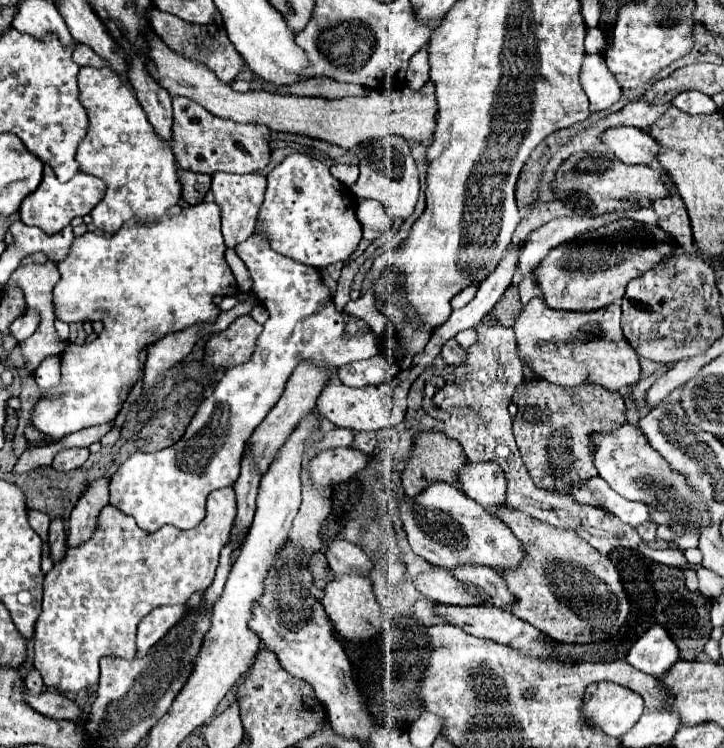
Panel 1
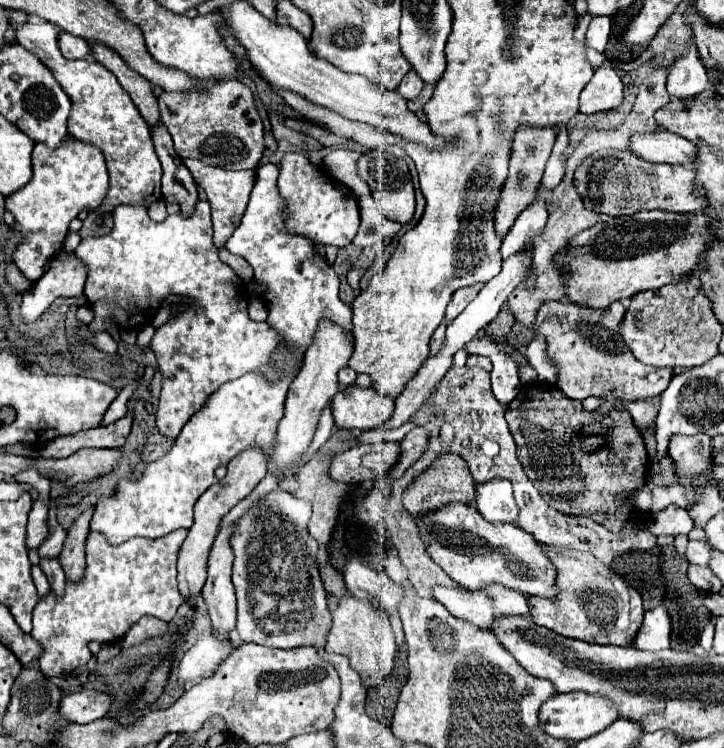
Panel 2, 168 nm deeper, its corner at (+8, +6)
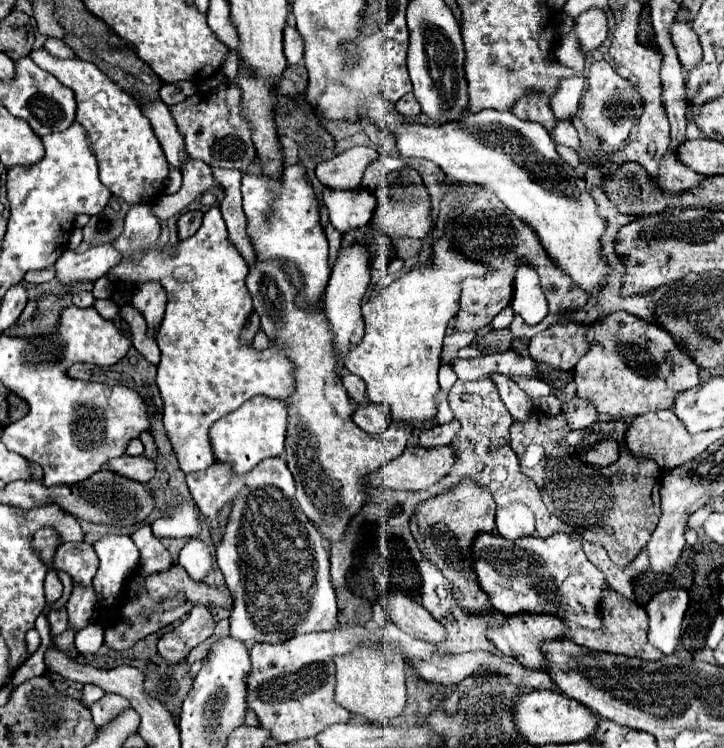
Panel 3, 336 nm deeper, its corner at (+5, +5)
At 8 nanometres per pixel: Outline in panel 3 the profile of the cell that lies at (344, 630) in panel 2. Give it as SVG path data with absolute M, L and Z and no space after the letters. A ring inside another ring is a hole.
M369 644L357 648L349 656L335 658L337 664L337 704L347 708L351 714L365 718L365 722L387 726L393 718L401 716L407 692L405 692L405 664L393 646L373 648Z

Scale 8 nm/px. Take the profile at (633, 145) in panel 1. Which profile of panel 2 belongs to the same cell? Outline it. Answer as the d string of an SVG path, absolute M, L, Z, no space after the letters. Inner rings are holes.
M658 129L654 133L634 133L630 151L650 163L688 163L696 157L696 147L684 137Z

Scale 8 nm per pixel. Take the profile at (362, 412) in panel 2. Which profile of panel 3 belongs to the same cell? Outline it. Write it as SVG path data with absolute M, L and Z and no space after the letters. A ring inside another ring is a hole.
M371 402L365 406L357 406L353 414L353 422L369 434L381 434L391 422L389 408L383 404L371 404Z

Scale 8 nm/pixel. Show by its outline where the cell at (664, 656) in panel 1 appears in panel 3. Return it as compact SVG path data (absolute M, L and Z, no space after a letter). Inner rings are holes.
M663 590L655 594L645 610L649 614L649 640L665 654L673 654L681 636L681 622L689 608L687 590Z

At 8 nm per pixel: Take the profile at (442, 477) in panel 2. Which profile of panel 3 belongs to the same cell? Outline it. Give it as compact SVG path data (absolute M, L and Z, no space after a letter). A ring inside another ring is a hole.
M463 480L455 488L445 490L433 500L419 504L411 520L411 532L419 544L421 554L433 564L437 564L443 576L449 578L449 582L453 584L453 598L463 610L485 612L493 608L491 600L485 596L485 592L481 592L481 586L477 584L477 576L473 572L471 546L481 532L497 534L495 510L497 506L489 496L487 488L475 484L473 480Z

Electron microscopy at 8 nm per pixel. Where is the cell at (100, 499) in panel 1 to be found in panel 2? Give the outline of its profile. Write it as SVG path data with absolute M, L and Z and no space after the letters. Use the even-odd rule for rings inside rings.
M88 507L80 517L74 519L74 523L68 529L66 541L64 541L64 549L60 553L60 563L64 567L66 577L70 577L72 581L78 581L78 577L84 571L84 541L88 537L90 531L90 519L94 515L94 507Z

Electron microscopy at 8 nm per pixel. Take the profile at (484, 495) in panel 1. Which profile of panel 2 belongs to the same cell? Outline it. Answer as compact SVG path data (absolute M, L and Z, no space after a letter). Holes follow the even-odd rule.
M488 479L486 483L476 483L476 491L478 491L478 495L474 499L474 505L482 513L484 519L488 519L492 523L516 523L518 507L514 503L512 485L508 479Z

